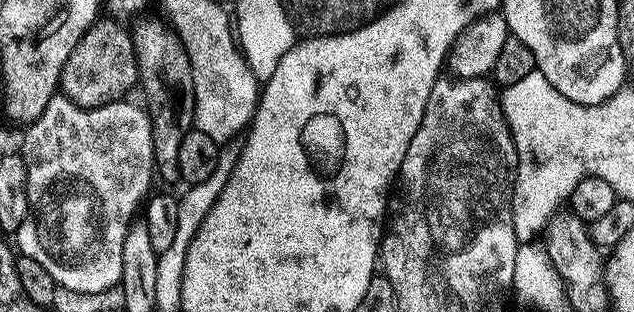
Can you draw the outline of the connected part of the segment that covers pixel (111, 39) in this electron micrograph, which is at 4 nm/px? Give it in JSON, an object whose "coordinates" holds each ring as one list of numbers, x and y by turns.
{"coordinates":[[98,18,85,31,63,68,60,91,81,108,102,108,124,101,128,97,125,95,139,84,137,55,130,29,116,24,116,19,108,19]]}

